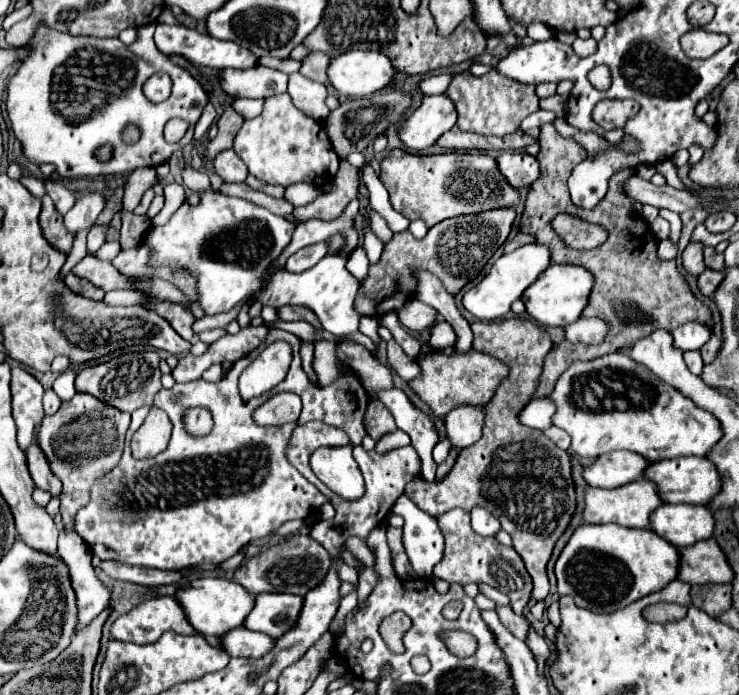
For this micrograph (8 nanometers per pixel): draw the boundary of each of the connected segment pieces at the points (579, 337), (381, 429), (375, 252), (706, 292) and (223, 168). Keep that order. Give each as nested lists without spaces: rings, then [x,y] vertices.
[[[579,318],[577,322],[565,326],[565,338],[569,342],[597,344],[607,334],[607,324],[599,318]]]
[[[371,400],[365,412],[365,430],[373,440],[379,440],[383,434],[397,430],[393,414],[377,400]]]
[[[363,226],[363,248],[367,252],[367,258],[371,264],[377,264],[377,260],[381,258],[381,252],[383,252],[383,244],[381,240],[371,232],[371,228]]]
[[[705,270],[699,278],[697,278],[697,286],[699,286],[699,292],[703,294],[703,296],[713,296],[713,292],[715,292],[715,288],[721,284],[721,280],[723,280],[723,272],[715,272],[715,270]]]
[[[233,150],[221,152],[213,164],[215,164],[215,172],[223,178],[223,182],[245,182],[247,178],[247,168]]]

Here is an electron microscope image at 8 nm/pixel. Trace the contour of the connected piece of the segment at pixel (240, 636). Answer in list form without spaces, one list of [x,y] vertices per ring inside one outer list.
[[[233,628],[219,640],[221,640],[221,650],[225,650],[229,658],[239,658],[239,656],[259,658],[273,648],[273,638],[247,628]]]

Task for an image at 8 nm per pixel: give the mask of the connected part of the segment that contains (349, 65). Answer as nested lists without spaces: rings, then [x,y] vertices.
[[[349,50],[331,60],[327,68],[329,84],[341,96],[365,98],[385,88],[395,74],[389,58],[381,52]]]

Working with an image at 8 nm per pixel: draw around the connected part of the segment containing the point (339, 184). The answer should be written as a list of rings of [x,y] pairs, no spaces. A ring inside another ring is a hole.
[[[339,166],[337,176],[333,178],[331,190],[327,194],[321,194],[315,198],[315,202],[295,208],[295,218],[299,224],[319,218],[319,220],[335,220],[343,214],[343,210],[347,208],[347,204],[357,198],[359,194],[359,170],[353,166]]]

